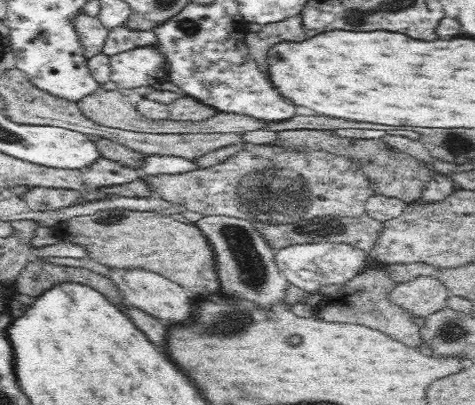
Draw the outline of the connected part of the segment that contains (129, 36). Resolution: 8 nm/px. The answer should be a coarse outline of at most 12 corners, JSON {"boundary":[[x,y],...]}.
{"boundary":[[114,25],[100,52],[111,57],[139,44],[157,42],[143,28]]}

